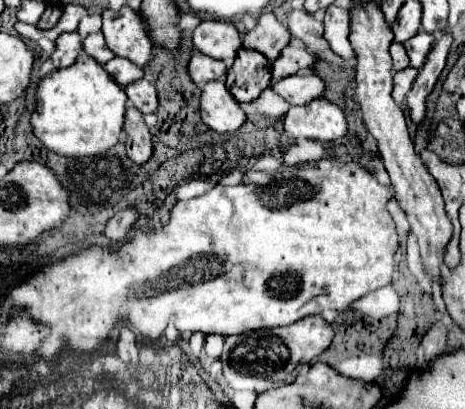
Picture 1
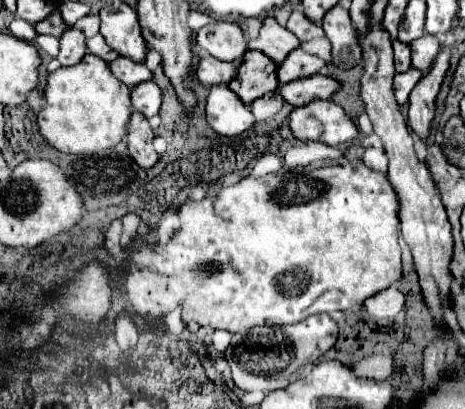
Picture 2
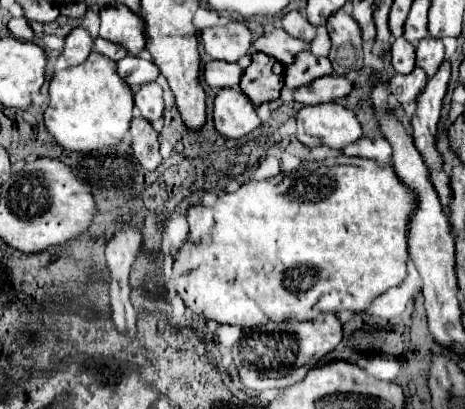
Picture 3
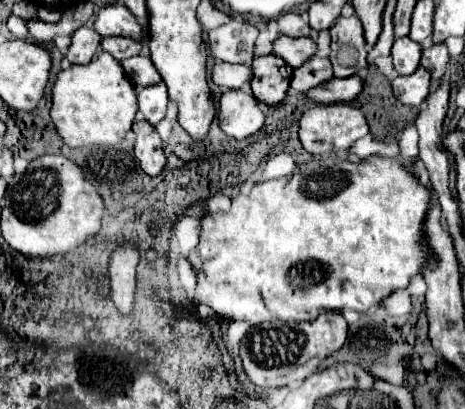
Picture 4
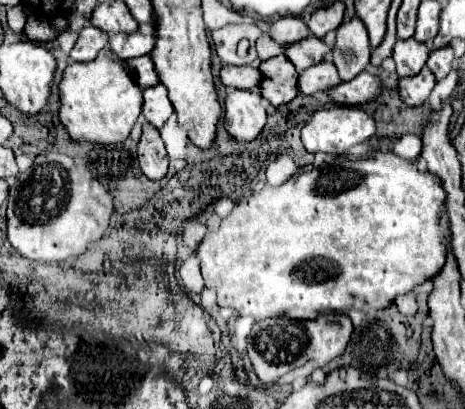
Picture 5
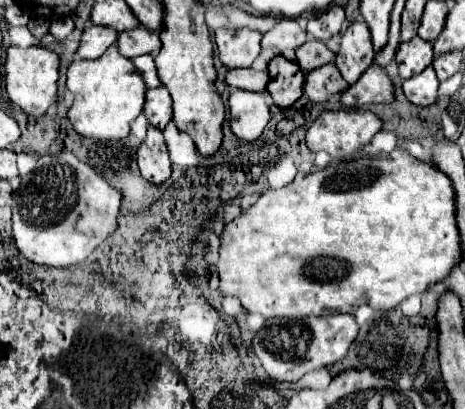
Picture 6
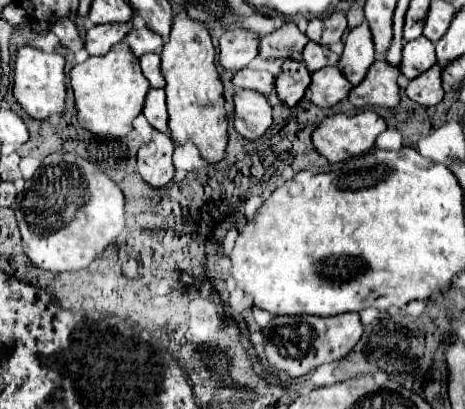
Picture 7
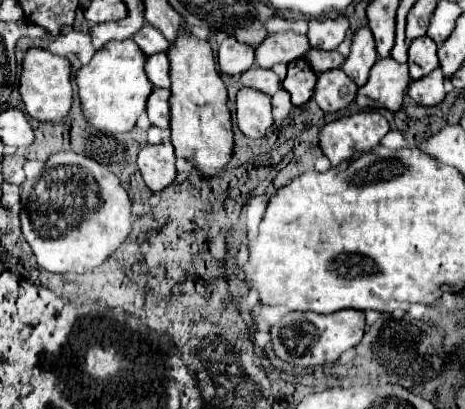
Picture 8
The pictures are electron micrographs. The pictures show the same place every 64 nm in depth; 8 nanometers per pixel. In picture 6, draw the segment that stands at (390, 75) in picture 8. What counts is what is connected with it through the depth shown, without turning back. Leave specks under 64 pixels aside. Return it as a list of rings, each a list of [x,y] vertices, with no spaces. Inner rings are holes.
[[[372,64],[364,76],[340,96],[346,108],[362,108],[366,104],[390,104],[394,102],[394,84],[386,68]]]

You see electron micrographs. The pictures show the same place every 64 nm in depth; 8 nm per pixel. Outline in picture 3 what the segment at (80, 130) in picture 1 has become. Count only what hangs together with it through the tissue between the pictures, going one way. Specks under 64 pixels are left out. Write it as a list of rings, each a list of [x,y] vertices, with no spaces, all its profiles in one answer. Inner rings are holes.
[[[74,28],[66,36],[66,46],[62,52],[70,68],[56,72],[50,82],[50,106],[44,112],[44,120],[48,132],[66,150],[88,152],[88,150],[114,146],[122,140],[122,136],[130,128],[134,94],[128,88],[128,84],[120,80],[120,76],[116,74],[116,62],[104,54],[92,52],[92,46],[94,46],[94,38],[84,28]]]

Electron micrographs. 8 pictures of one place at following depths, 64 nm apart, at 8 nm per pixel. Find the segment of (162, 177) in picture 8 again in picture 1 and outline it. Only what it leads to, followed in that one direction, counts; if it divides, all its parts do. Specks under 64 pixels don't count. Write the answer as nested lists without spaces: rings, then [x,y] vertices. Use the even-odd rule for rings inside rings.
[[[130,106],[126,112],[124,132],[126,132],[126,152],[130,160],[134,160],[136,164],[146,164],[154,152],[152,136],[142,114],[134,106]]]

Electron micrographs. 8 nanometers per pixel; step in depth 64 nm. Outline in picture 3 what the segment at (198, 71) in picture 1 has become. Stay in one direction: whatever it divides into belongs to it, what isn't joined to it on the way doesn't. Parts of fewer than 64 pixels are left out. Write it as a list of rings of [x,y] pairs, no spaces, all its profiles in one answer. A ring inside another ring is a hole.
[[[208,62],[204,68],[204,80],[212,88],[238,88],[240,78],[244,70],[238,64],[228,64],[228,62]]]

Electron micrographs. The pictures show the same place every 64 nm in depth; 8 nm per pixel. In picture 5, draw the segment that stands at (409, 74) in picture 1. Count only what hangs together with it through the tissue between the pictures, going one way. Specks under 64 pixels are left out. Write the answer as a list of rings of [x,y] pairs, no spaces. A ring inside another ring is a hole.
[[[424,66],[416,76],[400,78],[402,102],[406,102],[408,106],[422,106],[428,100],[434,84],[436,84],[436,78],[428,66]]]

